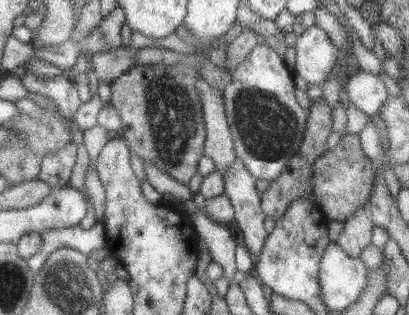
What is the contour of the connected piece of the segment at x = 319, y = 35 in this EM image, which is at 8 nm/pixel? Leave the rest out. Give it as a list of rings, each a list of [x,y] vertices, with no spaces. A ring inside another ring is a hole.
[[[311,25],[298,36],[294,75],[301,76],[309,85],[320,86],[332,77],[339,62],[339,49],[330,41],[327,33],[317,25]]]

